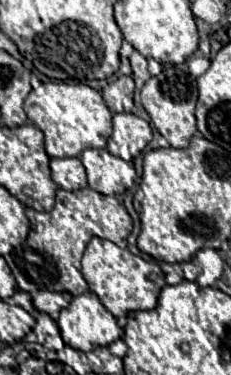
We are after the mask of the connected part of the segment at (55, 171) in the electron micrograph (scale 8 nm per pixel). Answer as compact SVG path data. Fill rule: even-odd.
M50 159L52 179L60 189L78 191L88 185L86 171L80 159Z

